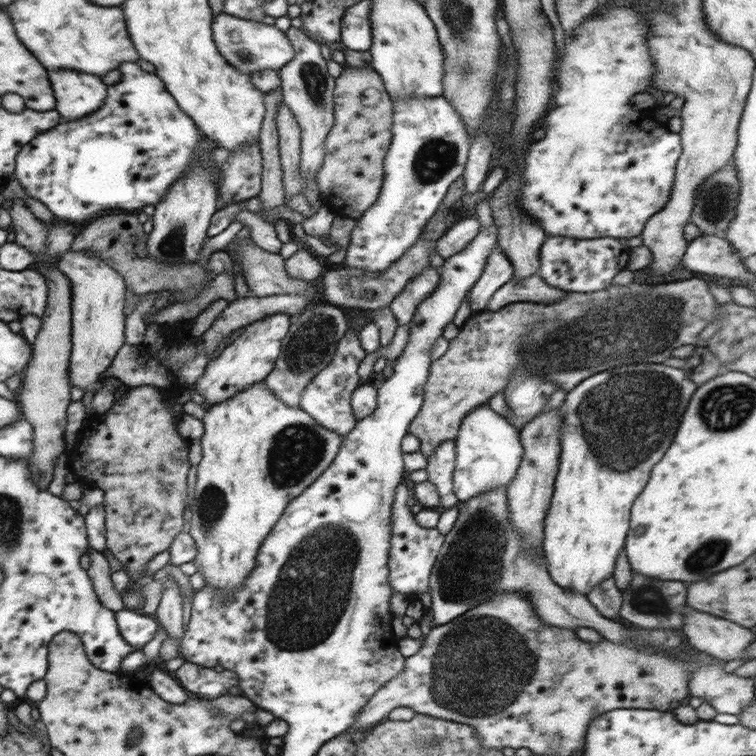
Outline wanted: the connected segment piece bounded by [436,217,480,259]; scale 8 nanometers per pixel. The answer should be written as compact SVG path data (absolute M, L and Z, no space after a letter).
M475 217L459 221L436 240L437 253L444 259L454 256L476 237L479 230L480 223Z

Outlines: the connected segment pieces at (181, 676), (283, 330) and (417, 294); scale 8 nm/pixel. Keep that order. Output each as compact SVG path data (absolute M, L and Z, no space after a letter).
M187 661L171 675L185 690L197 694L200 699L209 700L229 694L228 690L240 682L236 672L231 670L224 669L222 672L216 672L213 668Z
M277 313L242 328L239 336L222 350L215 360L210 360L205 372L195 382L196 392L204 398L203 404L220 404L246 390L252 384L262 383L272 372L276 359L280 356L282 339L290 330L292 318Z
M431 266L422 269L416 277L406 283L402 292L389 304L390 311L397 320L397 326L409 324L418 305L434 292L438 283L440 283L440 267Z

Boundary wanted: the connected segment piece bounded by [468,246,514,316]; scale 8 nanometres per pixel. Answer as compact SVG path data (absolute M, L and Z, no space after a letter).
M496 246L492 250L492 254L488 256L480 278L470 289L470 294L468 294L471 315L474 316L485 312L488 306L488 298L492 298L492 294L513 277L514 266L512 266L512 262L502 252L502 248Z

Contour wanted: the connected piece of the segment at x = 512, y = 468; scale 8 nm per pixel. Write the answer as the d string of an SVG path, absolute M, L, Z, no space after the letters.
M488 404L480 405L462 419L455 442L456 460L452 484L458 502L504 485L510 486L522 463L524 446L520 442L520 431L506 417L496 413Z

